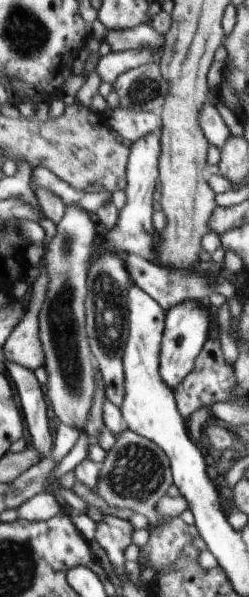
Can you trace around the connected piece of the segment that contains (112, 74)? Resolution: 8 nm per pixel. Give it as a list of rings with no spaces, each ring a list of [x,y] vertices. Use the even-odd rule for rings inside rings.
[[[139,49],[119,52],[112,51],[111,54],[99,59],[96,69],[101,75],[103,82],[108,82],[113,86],[124,72],[147,63],[159,63],[157,58],[158,56],[153,51]]]

